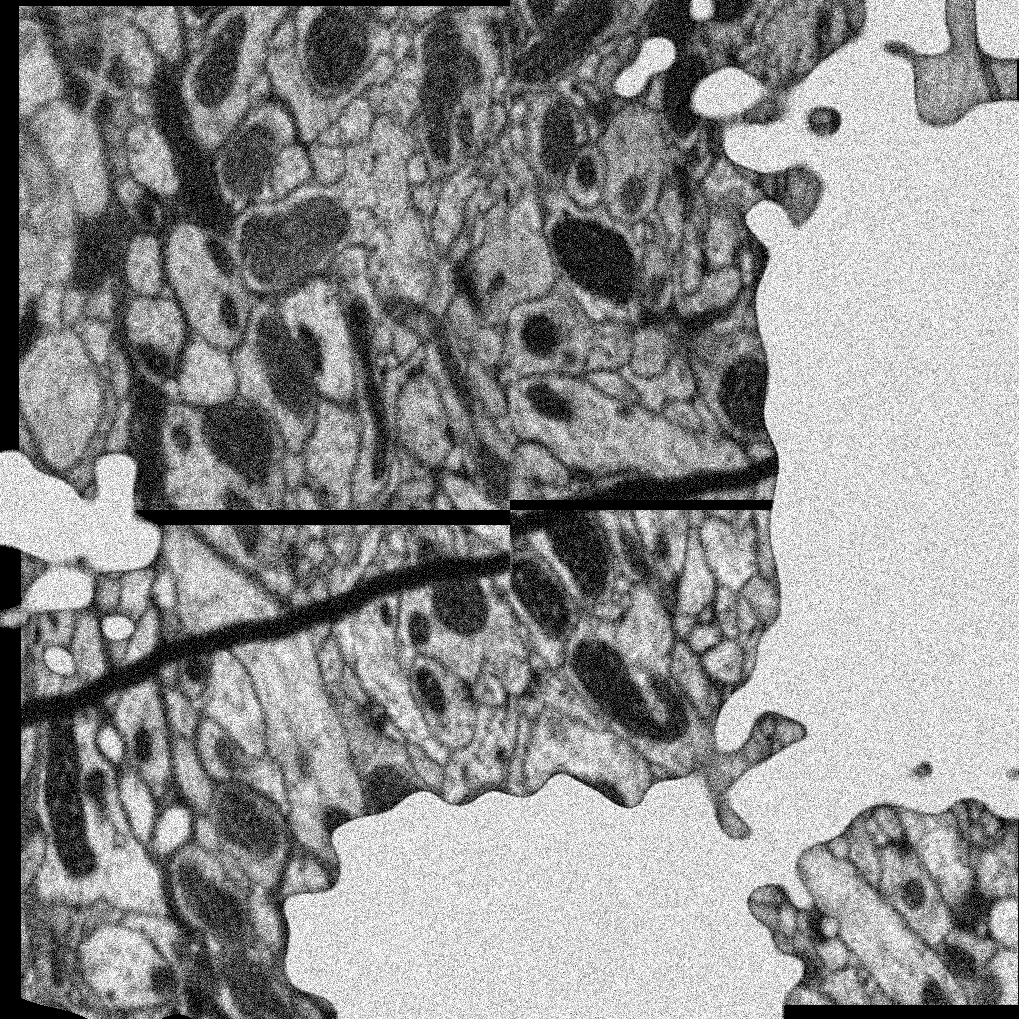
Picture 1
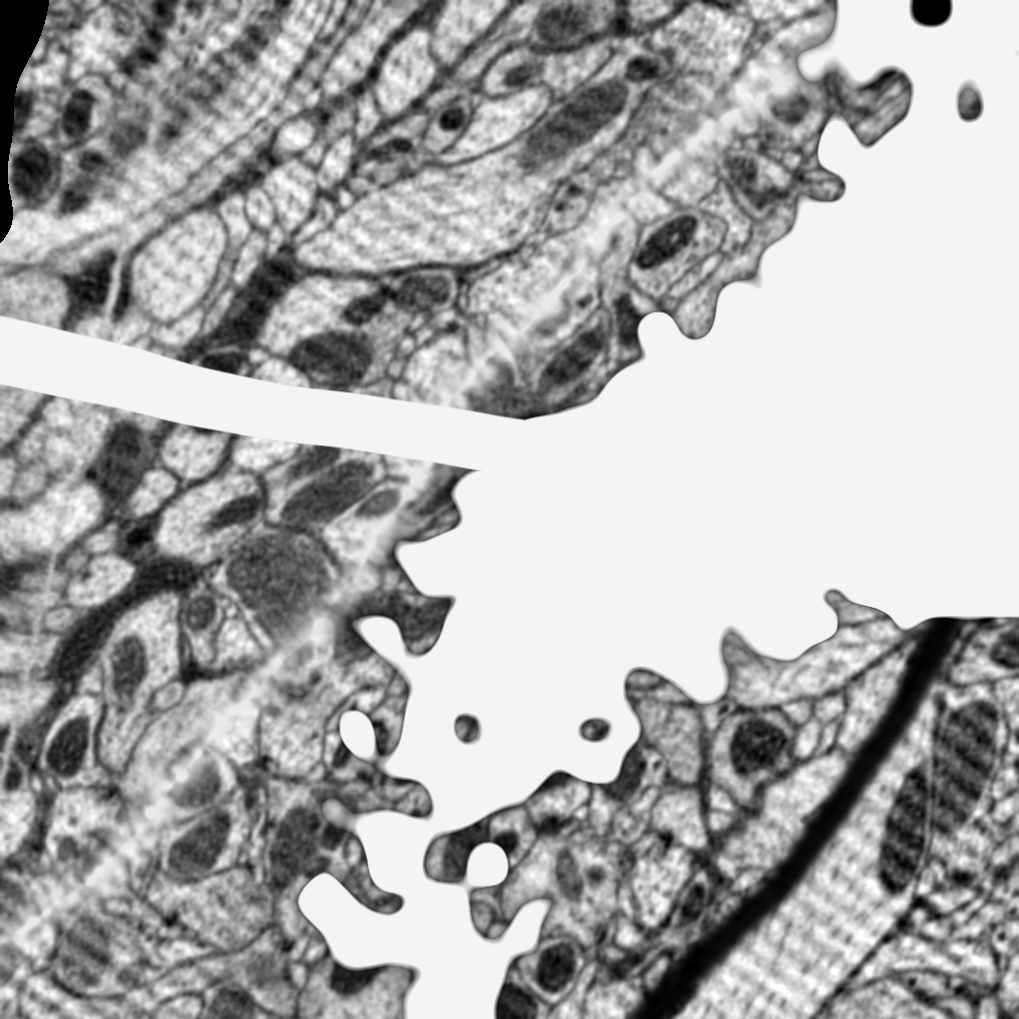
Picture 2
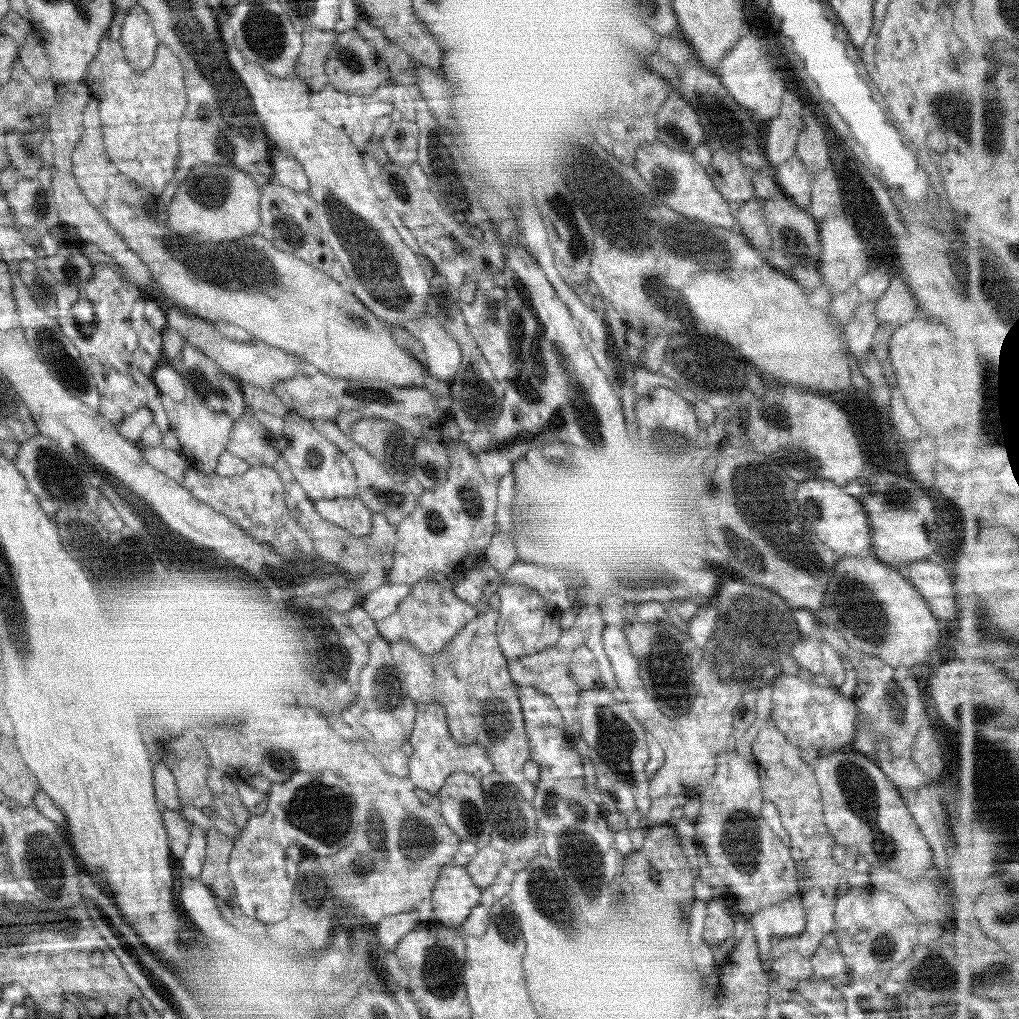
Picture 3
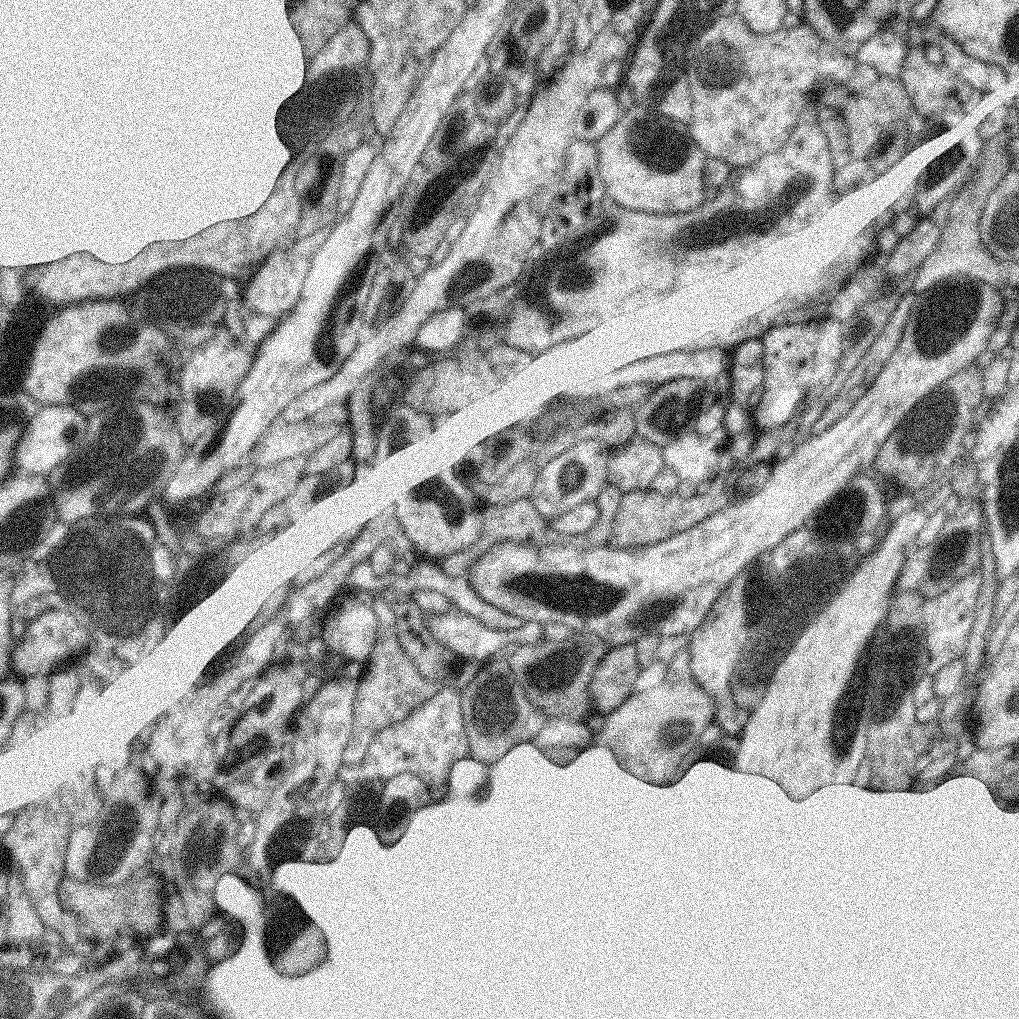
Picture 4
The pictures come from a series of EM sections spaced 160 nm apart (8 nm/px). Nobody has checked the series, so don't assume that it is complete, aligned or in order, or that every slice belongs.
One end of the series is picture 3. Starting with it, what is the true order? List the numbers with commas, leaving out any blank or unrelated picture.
3, 4, 2, 1

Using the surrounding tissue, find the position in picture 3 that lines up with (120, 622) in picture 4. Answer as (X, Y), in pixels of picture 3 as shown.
(724, 682)

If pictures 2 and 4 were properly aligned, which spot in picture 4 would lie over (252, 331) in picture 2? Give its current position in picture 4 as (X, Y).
(39, 372)

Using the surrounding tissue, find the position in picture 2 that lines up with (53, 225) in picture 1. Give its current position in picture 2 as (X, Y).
(77, 471)

